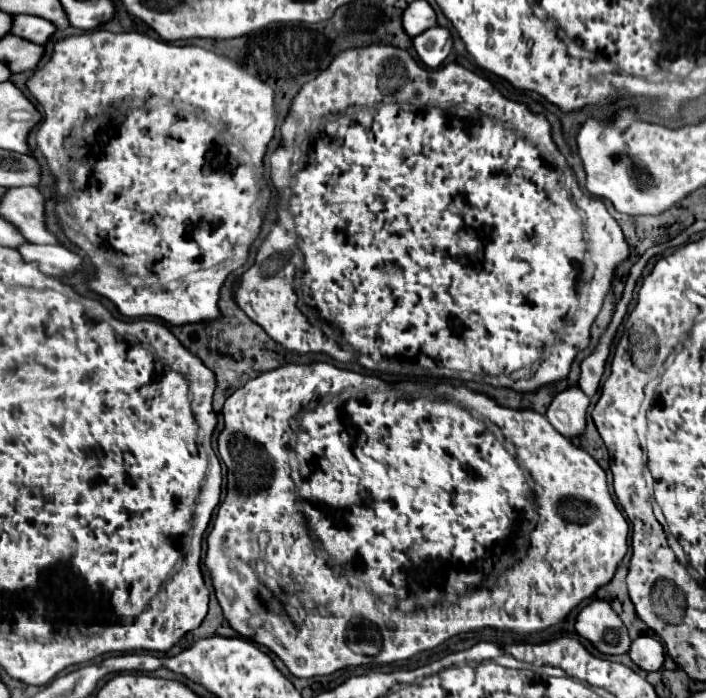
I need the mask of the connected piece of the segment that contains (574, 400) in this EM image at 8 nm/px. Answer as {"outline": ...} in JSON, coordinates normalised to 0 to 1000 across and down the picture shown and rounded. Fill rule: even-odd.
{"outline":[[[814,552],[789,563],[780,574],[772,597],[800,626],[814,626],[829,615],[829,595],[834,569]]]}

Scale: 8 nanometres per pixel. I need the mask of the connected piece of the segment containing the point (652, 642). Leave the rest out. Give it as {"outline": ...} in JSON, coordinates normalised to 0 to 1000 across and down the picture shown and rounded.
{"outline":[[[911,910],[894,921],[891,941],[911,961],[933,961],[939,956],[942,933],[931,915]]]}

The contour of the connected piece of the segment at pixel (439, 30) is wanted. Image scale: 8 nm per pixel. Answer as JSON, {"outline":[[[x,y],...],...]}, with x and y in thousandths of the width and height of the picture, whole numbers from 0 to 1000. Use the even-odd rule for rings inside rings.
{"outline":[[[610,39],[585,56],[585,67],[608,99],[619,99],[639,76],[639,47],[630,39]]]}

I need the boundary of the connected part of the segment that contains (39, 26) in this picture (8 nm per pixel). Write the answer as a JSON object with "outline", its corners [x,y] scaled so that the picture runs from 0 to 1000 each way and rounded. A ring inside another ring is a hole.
{"outline":[[[21,21],[18,33],[16,33],[16,50],[24,50],[35,59],[52,62],[52,64],[64,64],[67,56],[75,50],[78,39],[67,36],[67,30],[61,30],[58,24],[44,24],[44,21]]]}

